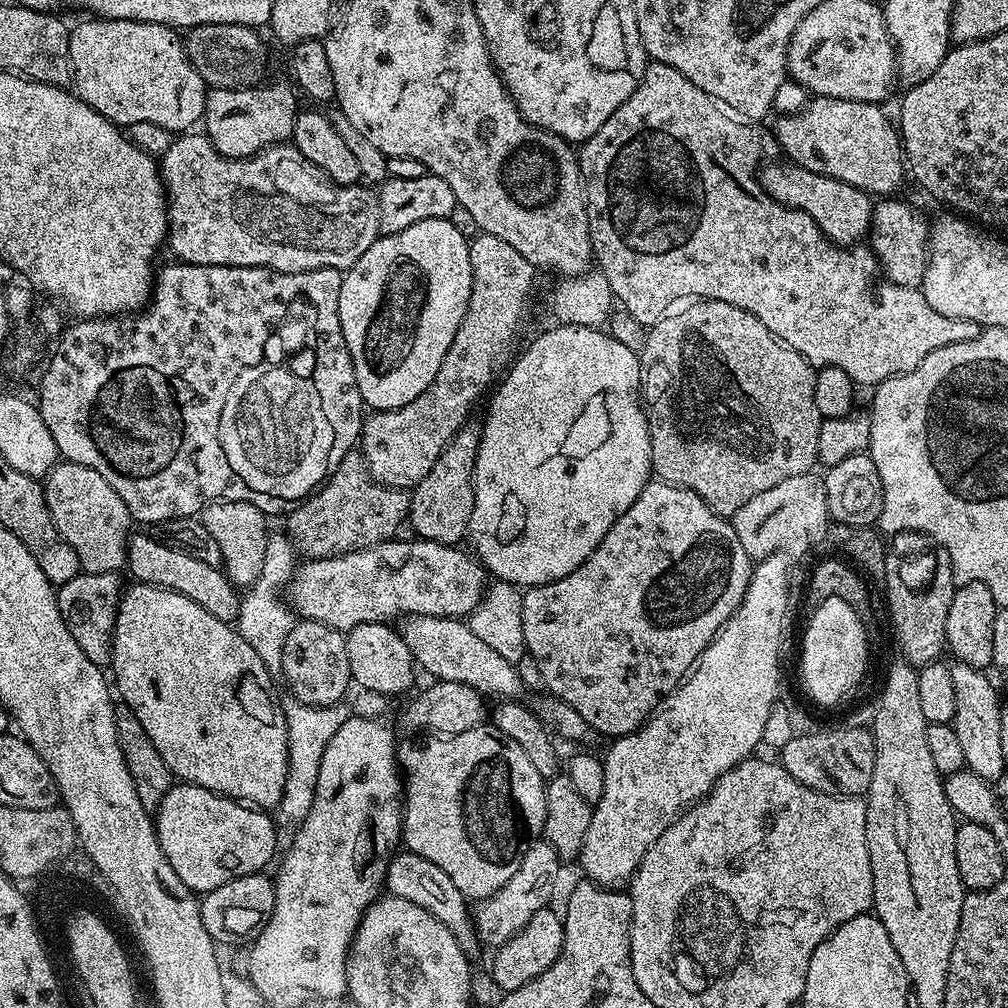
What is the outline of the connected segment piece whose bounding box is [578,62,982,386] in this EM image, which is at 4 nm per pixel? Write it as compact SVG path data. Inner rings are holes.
M645 63L644 73L630 98L606 118L590 139L583 141L578 148L580 174L584 181L584 194L588 201L588 225L592 239L592 254L595 267L610 282L610 290L618 301L619 307L630 314L638 323L651 326L673 307L675 300L683 301L685 298L699 298L701 300L717 300L730 302L730 306L738 306L741 312L754 314L766 330L770 330L779 338L787 342L794 350L798 350L809 364L817 369L838 366L850 374L850 378L857 385L869 384L875 386L891 376L898 376L902 372L914 370L926 354L934 350L942 350L942 346L954 346L958 342L970 342L978 338L982 326L970 318L946 318L946 314L938 314L926 302L920 288L907 288L892 284L881 279L880 284L872 284L872 275L877 275L878 265L876 256L868 246L841 246L833 244L825 236L824 231L810 218L810 214L800 212L796 208L787 208L770 198L764 192L758 179L758 173L765 162L772 162L781 155L782 149L775 135L764 129L760 122L745 122L737 118L729 109L725 108L719 100L710 94L698 90L690 78L678 74L674 66Z

